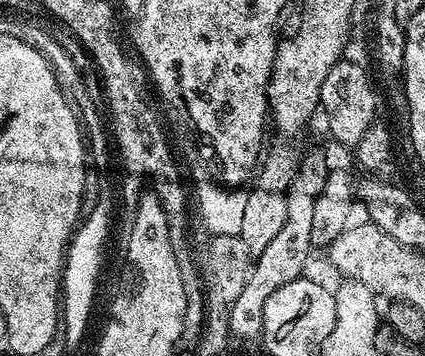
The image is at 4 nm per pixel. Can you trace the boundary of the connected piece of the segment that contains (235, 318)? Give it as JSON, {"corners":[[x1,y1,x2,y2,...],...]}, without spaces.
{"corners":[[312,151,299,160,296,176,286,197,286,217,282,230,274,236,274,241,266,245,261,255,255,256,252,272,248,274,246,286,229,309,228,328,237,339,259,340,264,334,264,306,270,301,270,293,282,289,290,281,301,278,305,274,304,266,308,263,308,254,314,251,310,241,310,228,314,226,314,201,318,201,318,193,322,193,322,185,330,177,328,163,320,151]]}

